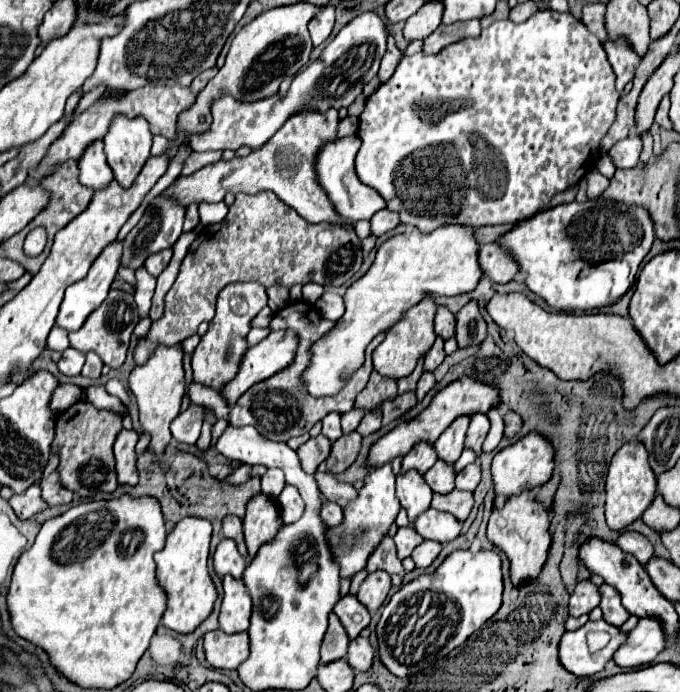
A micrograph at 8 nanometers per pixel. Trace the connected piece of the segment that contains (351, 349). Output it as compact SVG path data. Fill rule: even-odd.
M458 224L436 228L430 234L422 234L414 228L412 232L390 238L378 250L370 270L346 290L344 316L312 346L310 366L302 376L308 394L314 398L336 394L344 386L344 378L364 364L364 350L372 338L394 326L402 314L424 296L458 296L472 292L484 276L476 252L480 252L480 244L474 238L474 228L460 228Z

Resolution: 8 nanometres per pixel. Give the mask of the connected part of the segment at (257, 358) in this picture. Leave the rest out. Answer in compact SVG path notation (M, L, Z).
M278 330L270 332L268 338L264 338L260 344L248 348L244 354L242 366L236 374L236 378L226 384L224 398L228 404L236 404L236 400L254 384L268 380L268 376L274 376L276 372L282 372L292 364L298 348L298 336L292 330Z

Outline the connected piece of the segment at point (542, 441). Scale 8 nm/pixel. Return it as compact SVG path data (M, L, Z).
M528 432L524 438L520 438L516 444L504 448L494 456L492 462L492 478L494 478L494 490L498 496L512 496L520 494L524 490L532 490L534 486L542 486L552 478L552 472L556 468L554 462L554 448L548 438L544 438L540 432Z

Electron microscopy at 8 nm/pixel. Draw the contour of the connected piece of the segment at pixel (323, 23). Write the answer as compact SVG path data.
M324 6L322 12L308 24L310 28L310 38L314 46L320 46L332 32L334 28L334 8L332 6Z

